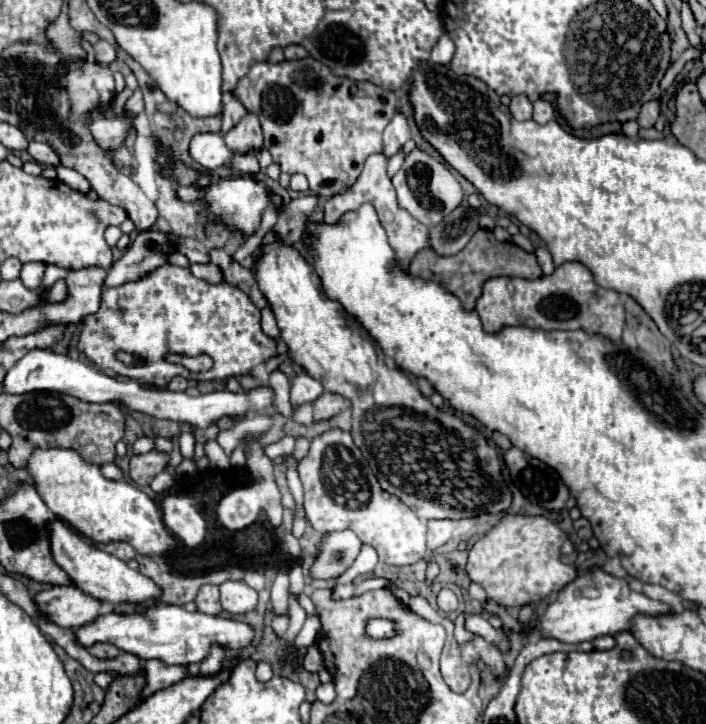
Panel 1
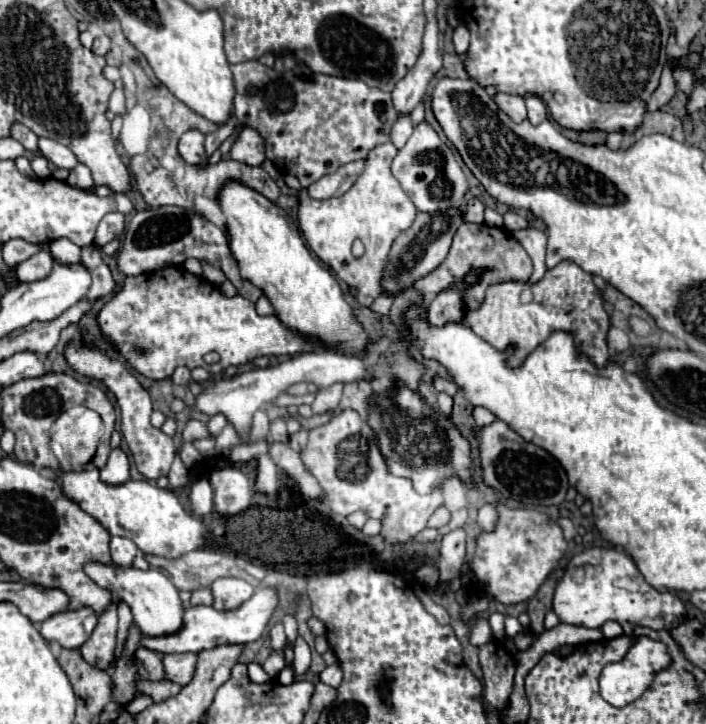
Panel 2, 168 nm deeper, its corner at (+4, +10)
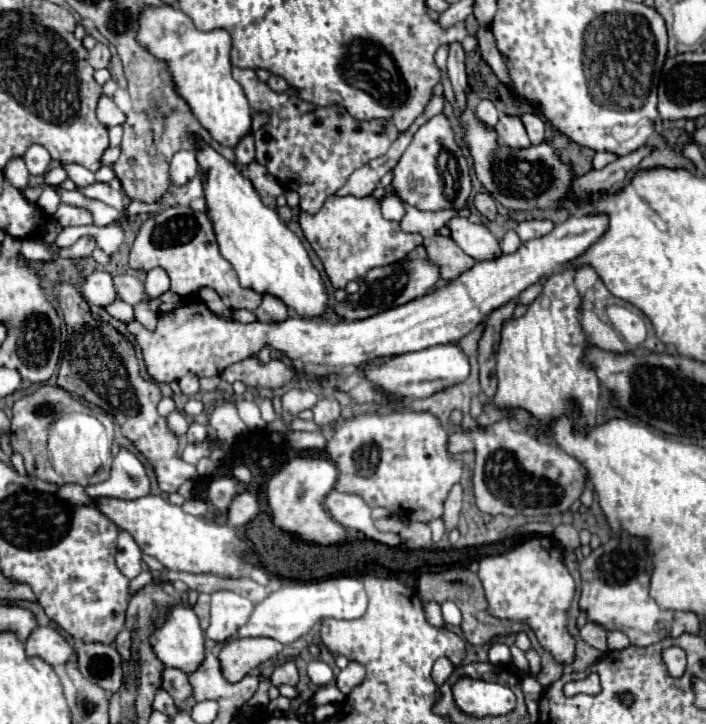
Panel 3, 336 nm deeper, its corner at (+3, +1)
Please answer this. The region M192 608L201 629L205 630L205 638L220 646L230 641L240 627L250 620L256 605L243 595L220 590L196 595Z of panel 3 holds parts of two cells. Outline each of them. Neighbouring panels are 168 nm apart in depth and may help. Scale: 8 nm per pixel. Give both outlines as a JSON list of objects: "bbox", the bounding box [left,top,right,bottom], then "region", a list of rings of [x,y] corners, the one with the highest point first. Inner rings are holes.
[{"bbox":[205,590,255,646],"region":[[[227,590],[212,593],[209,626],[205,629],[205,638],[216,642],[218,646],[225,644],[250,620],[255,608],[255,604],[238,593]]]},{"bbox":[192,593,211,630],"region":[[[200,593],[195,597],[195,604],[192,605],[194,613],[198,616],[201,629],[205,630],[209,626],[211,594]]]}]

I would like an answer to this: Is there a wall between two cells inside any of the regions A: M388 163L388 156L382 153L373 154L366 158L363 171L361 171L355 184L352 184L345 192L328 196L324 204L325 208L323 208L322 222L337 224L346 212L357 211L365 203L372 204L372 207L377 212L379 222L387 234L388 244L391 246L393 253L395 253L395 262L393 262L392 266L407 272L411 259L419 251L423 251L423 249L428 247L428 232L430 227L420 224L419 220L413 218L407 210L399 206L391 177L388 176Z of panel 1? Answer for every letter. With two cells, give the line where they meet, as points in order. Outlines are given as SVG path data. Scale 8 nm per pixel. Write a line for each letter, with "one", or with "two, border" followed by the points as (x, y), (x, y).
A: one

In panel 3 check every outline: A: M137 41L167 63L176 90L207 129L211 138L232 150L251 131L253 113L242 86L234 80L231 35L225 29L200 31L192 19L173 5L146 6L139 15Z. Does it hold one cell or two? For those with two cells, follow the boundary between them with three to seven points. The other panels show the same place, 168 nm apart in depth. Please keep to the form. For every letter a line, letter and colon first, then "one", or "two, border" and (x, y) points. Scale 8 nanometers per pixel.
A: one

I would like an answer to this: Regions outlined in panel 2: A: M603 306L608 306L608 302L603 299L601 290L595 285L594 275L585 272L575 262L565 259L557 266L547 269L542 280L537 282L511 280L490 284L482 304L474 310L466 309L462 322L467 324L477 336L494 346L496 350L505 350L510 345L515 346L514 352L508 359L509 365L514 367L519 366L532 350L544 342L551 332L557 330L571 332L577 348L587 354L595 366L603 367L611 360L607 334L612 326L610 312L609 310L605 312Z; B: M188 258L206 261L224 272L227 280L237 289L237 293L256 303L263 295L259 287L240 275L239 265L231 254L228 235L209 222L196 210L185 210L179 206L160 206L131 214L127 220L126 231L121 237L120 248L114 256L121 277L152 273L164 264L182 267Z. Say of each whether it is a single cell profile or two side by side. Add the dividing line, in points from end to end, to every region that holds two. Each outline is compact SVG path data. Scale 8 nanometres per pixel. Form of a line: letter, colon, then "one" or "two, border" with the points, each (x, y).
A: one
B: one

